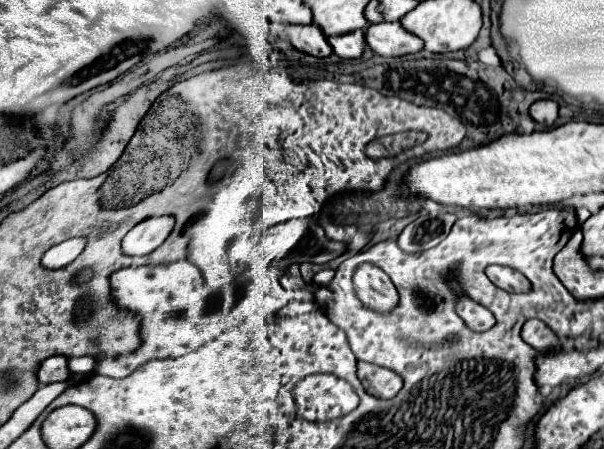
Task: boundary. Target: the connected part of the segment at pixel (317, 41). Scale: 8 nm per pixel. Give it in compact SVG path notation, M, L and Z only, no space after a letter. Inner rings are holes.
M281 25L273 39L287 41L297 51L303 51L313 57L327 57L333 53L329 49L327 37L321 35L321 29L317 25Z

